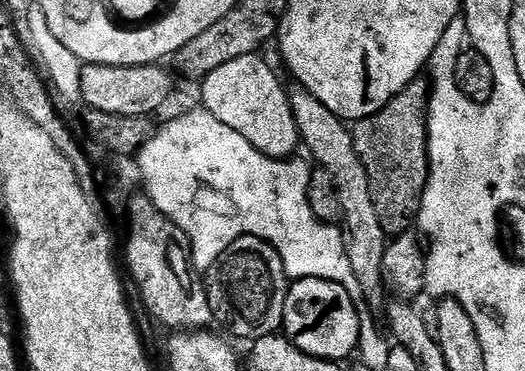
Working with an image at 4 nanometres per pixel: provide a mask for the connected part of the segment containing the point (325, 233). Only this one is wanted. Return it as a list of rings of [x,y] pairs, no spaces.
[[[197,107],[197,109],[190,110],[189,113],[182,114],[181,117],[174,118],[173,121],[166,122],[161,129],[159,126],[153,132],[152,138],[141,147],[138,154],[138,177],[141,182],[144,180],[143,192],[154,203],[154,207],[158,207],[158,211],[162,211],[162,215],[169,217],[188,236],[188,243],[192,247],[192,263],[197,270],[208,270],[220,258],[222,251],[226,251],[230,247],[230,243],[234,243],[238,237],[247,235],[262,239],[276,248],[289,278],[298,281],[302,279],[340,281],[342,277],[340,275],[340,265],[342,269],[341,230],[336,225],[327,225],[325,221],[319,221],[314,215],[314,211],[310,211],[310,203],[308,202],[310,169],[309,166],[306,167],[302,162],[296,160],[268,157],[262,151],[255,149],[246,139],[242,139],[242,135],[238,135],[238,131],[230,131],[230,127],[226,127],[226,123],[222,123],[219,119],[214,119],[214,115],[210,115],[207,109]]]

